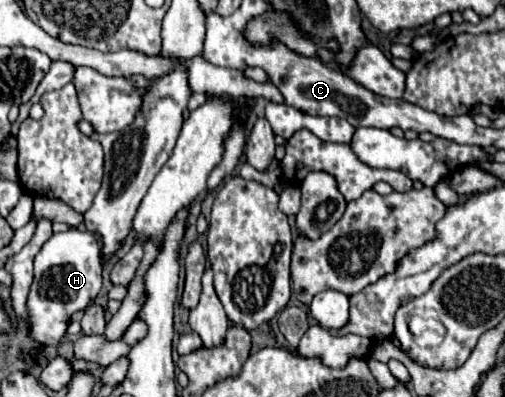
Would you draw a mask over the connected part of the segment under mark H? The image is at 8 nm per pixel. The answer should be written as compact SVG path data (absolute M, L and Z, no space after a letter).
M67 229L63 233L53 233L49 241L41 247L35 257L33 285L29 289L29 339L39 345L57 347L61 337L67 331L69 317L91 305L101 289L101 261L97 239L89 231Z

